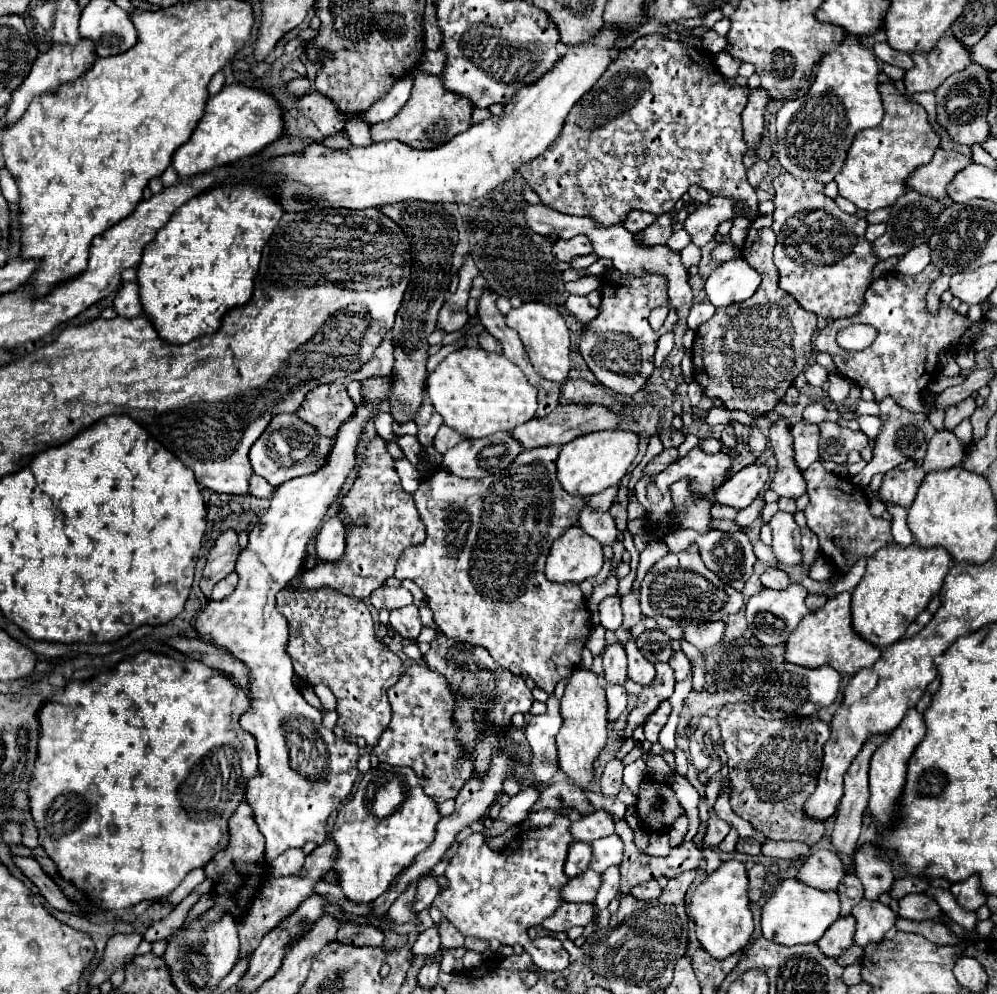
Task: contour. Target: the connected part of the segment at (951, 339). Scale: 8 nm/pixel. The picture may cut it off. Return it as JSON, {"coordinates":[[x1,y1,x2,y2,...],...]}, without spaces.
{"coordinates":[[927,265,927,269,919,275,901,275,901,273,893,273,893,275,885,275,879,277,877,281,873,281,865,293,863,299,863,307,859,309,859,313,855,313,853,317,849,317,851,323,869,323,877,329,877,339,863,351,845,351,837,345,835,335,837,333,819,333,815,339,815,349,817,351,825,351,831,355,837,371,851,379,853,383,857,383,859,387,867,387,873,391,873,399,879,403,885,397,895,399,903,409,911,411,911,413,929,413,929,407,921,401,921,391,937,377,939,373,939,355,943,351,951,351,957,345,971,345,973,339,979,335,981,323,969,323,969,319,965,315,957,315,949,305,941,305,937,315,931,315,925,307,925,293,931,285,933,279,937,279,941,273,937,273,935,265]]}

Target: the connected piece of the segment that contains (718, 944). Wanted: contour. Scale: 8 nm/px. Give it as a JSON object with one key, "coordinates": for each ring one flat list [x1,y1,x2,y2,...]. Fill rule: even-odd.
{"coordinates":[[725,861,715,873,699,883,691,895,689,911,695,923,695,935,701,947,715,959,725,959,741,949,751,939,753,915,747,895,747,871,739,861]]}

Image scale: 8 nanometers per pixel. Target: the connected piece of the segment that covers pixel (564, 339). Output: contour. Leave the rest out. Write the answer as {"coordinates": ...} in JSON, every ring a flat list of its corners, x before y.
{"coordinates":[[531,301,523,303,517,309,511,309,509,315,505,315,505,321,519,333,535,371,549,381,563,383,569,375,569,327,563,315,549,305]]}

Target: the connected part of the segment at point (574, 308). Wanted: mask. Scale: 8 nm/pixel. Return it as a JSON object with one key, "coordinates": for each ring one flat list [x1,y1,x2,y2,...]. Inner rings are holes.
{"coordinates":[[571,295,571,297,567,299,567,305,565,305,565,307,567,307,569,313,571,313,577,321,581,321,581,323,589,323,591,319,595,319,595,317,599,315,599,309,593,307,593,305,587,301,587,297,575,297,575,295]]}

